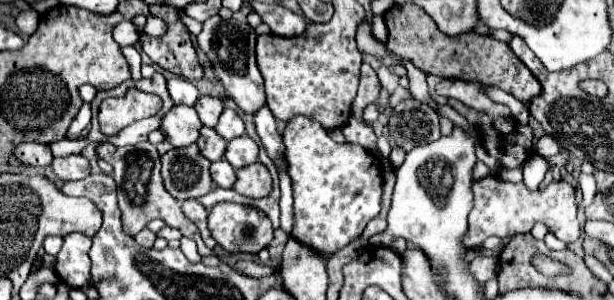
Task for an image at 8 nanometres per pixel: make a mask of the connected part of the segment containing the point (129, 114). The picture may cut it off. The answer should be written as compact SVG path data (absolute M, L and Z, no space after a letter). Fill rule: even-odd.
M130 88L122 99L104 99L100 103L100 113L98 113L100 129L106 135L114 135L122 129L122 121L124 125L128 125L136 119L152 117L160 111L160 107L162 107L160 97Z

